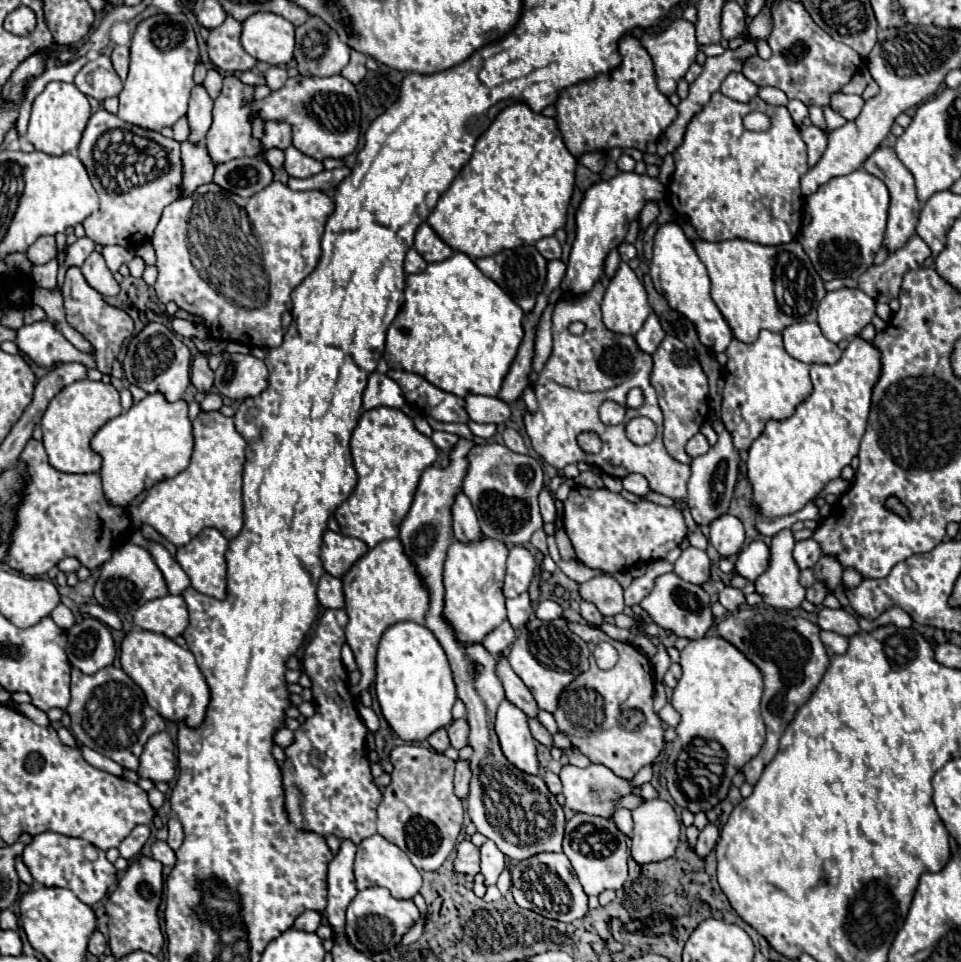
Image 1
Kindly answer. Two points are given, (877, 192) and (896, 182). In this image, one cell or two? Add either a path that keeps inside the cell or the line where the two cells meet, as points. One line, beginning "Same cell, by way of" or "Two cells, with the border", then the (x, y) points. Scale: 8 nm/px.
Two cells, with the border (862, 169), (882, 180), (889, 191), (890, 204), (883, 246)

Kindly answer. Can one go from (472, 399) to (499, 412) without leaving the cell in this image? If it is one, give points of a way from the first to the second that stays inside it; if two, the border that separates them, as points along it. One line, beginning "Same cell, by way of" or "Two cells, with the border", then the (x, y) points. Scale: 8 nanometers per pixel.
Same cell, by way of (487, 403)

